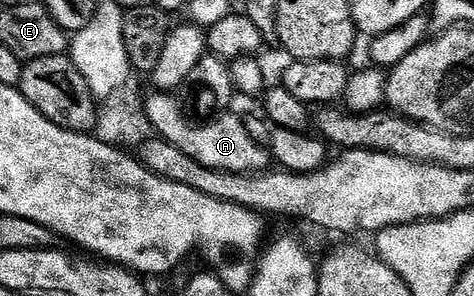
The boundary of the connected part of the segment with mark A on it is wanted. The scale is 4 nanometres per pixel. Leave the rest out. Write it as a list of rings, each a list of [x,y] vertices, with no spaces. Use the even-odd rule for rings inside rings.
[[[162,89],[155,90],[153,93],[155,95],[145,96],[146,121],[152,123],[155,132],[161,138],[176,145],[176,149],[184,149],[184,153],[200,161],[200,165],[217,171],[231,171],[237,175],[261,173],[271,166],[272,156],[269,150],[256,145],[256,142],[248,137],[248,130],[245,129],[243,120],[238,115],[236,117],[228,115],[232,113],[222,113],[209,121],[193,123],[182,112],[181,105],[170,96],[173,94]]]

